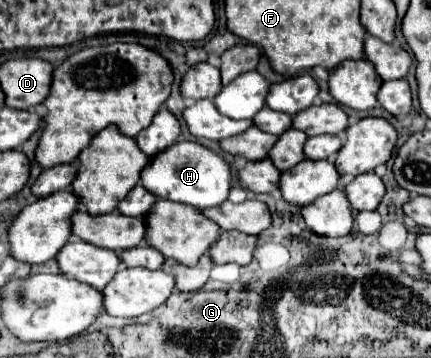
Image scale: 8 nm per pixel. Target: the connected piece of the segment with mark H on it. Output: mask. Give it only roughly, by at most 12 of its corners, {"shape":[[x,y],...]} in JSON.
{"shape":[[180,141],[142,169],[158,199],[216,207],[230,165],[196,141]]}

